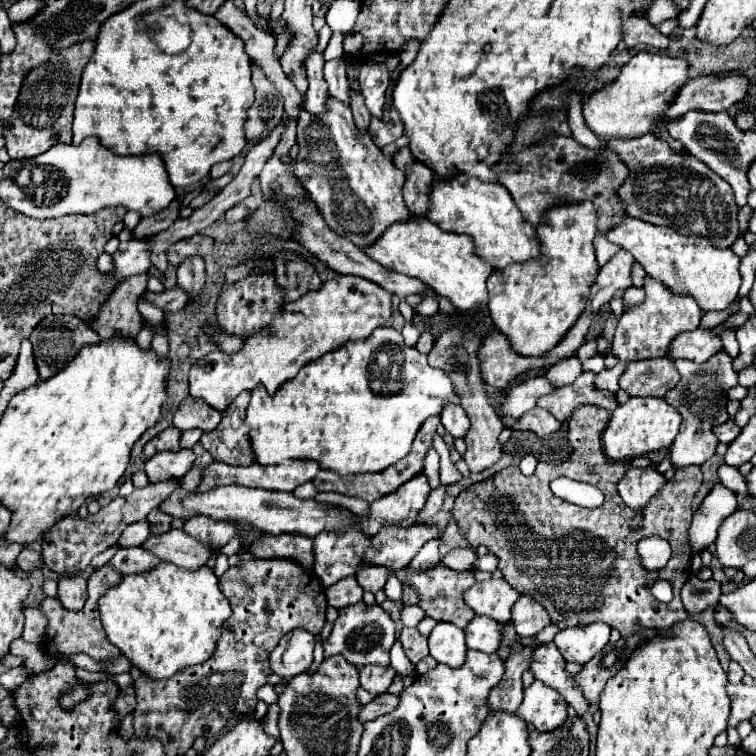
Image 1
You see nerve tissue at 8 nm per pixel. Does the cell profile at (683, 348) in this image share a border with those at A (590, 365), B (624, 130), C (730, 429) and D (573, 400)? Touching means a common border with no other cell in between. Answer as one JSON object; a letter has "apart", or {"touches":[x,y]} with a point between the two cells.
{"A":"apart","B":"apart","C":"apart","D":"apart"}

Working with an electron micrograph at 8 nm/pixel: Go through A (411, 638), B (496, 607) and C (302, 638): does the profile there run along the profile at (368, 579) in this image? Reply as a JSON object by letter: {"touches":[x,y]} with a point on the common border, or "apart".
{"A":"apart","B":"apart","C":"apart"}

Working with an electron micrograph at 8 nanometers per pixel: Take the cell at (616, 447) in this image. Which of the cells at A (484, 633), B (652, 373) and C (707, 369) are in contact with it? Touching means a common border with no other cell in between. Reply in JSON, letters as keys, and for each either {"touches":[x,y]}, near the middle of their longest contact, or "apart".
{"A":"apart","B":{"touches":[648,396]},"C":{"touches":[680,416]}}

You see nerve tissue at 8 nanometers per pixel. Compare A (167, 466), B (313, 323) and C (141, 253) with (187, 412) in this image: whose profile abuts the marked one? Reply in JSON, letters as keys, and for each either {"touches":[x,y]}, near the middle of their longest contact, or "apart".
{"A":"apart","B":{"touches":[206,403]},"C":"apart"}

